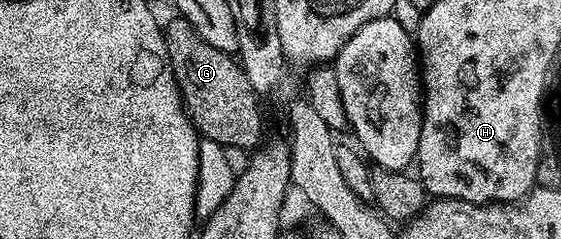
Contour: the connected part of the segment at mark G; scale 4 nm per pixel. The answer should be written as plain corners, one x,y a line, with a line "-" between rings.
173,17
168,26
164,28
164,43
167,44
167,52
170,56
171,68
175,74
175,80
180,88
181,101
188,113
188,118
198,134
207,141
218,143
220,146
234,150
234,148
255,149
262,140
262,118
258,110
260,96
254,92
253,85
247,79
245,70
239,61
221,49
211,47
199,36
198,32
185,18

